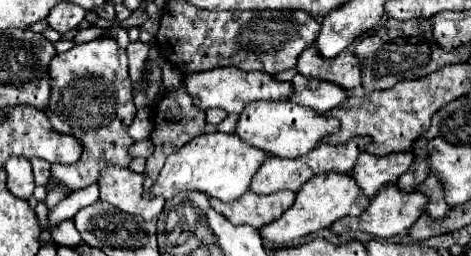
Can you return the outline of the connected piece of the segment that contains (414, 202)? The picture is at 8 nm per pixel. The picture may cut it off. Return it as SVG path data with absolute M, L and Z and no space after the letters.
M386 184L368 204L366 212L362 212L356 218L342 218L338 222L334 222L330 226L332 234L336 236L344 236L348 232L364 232L370 236L378 236L378 238L392 238L396 234L404 234L424 212L426 206L426 196L418 194L418 192L402 192L398 190L394 184Z

